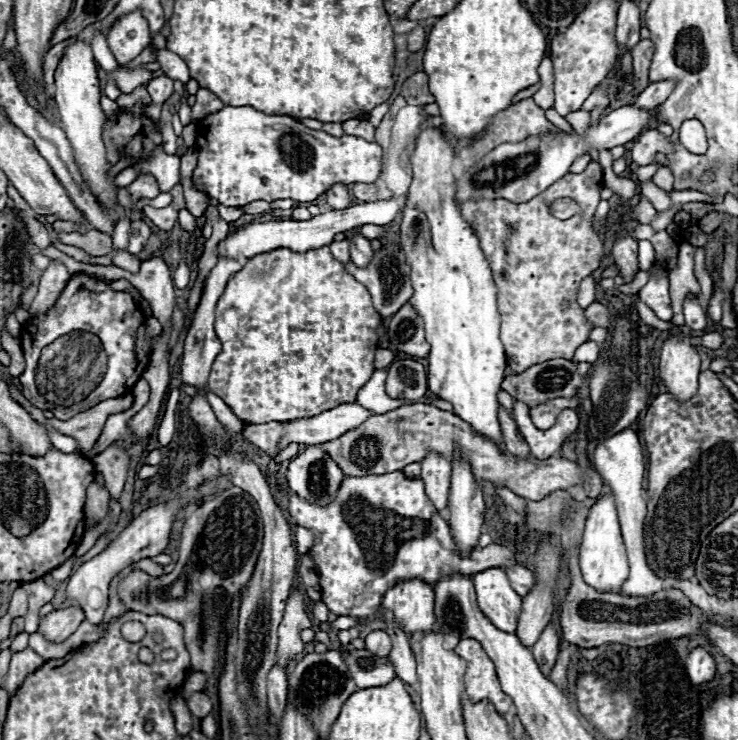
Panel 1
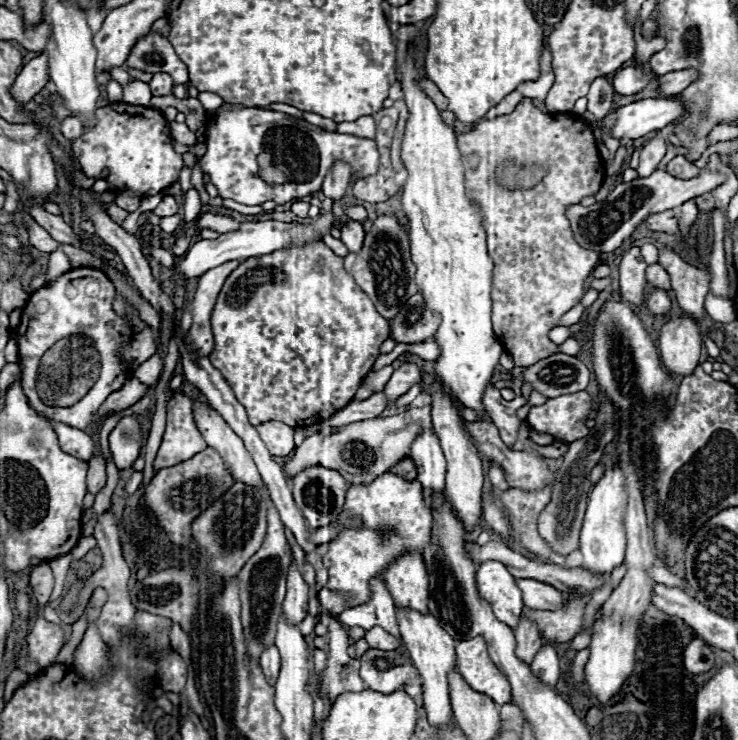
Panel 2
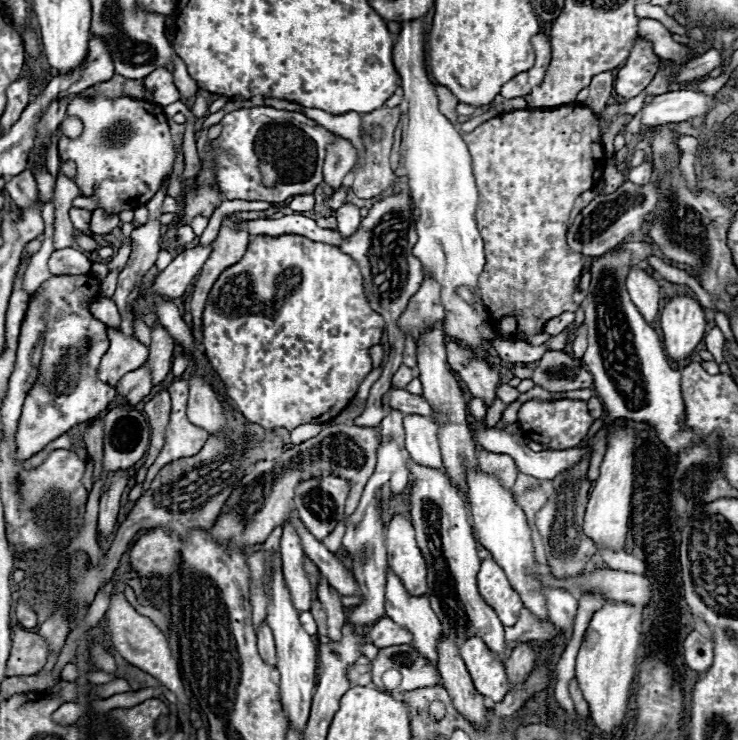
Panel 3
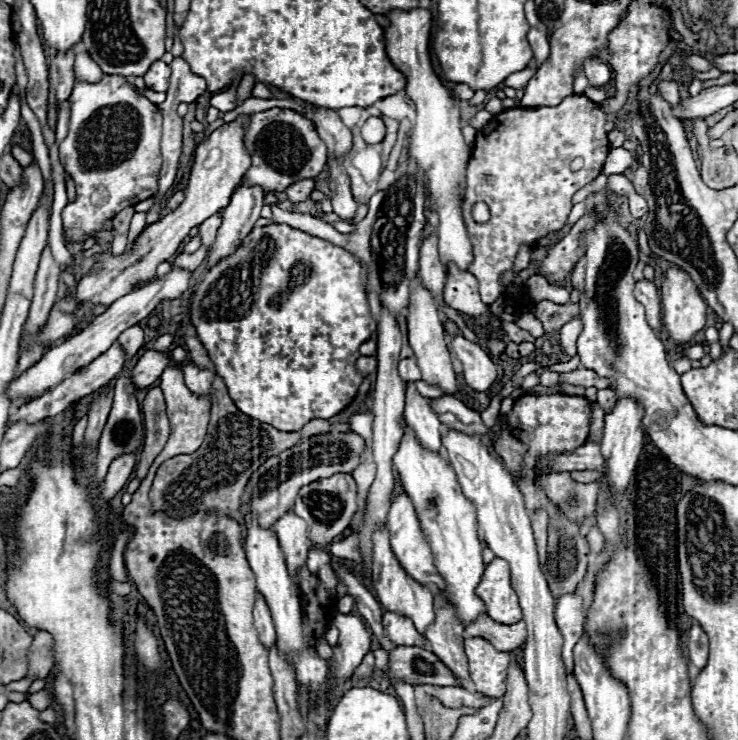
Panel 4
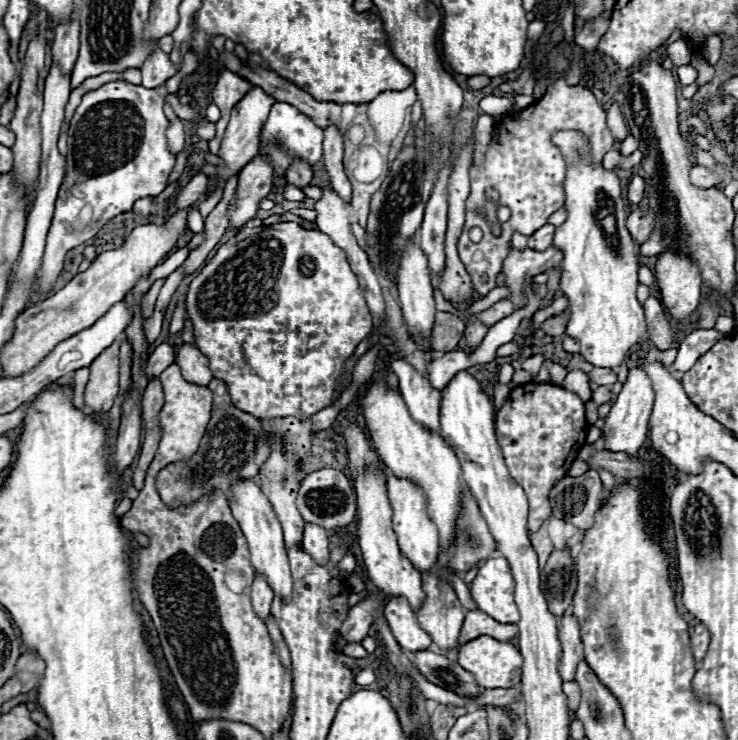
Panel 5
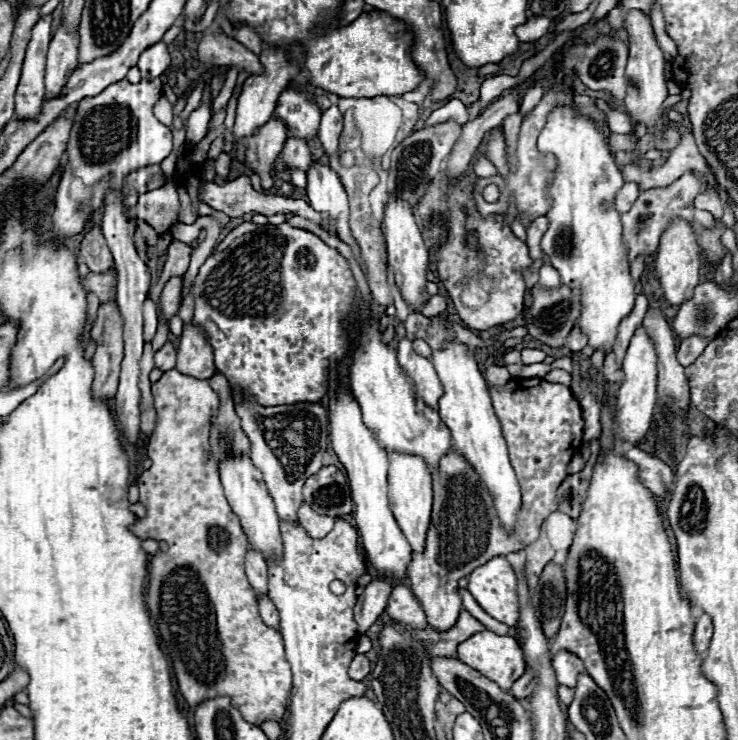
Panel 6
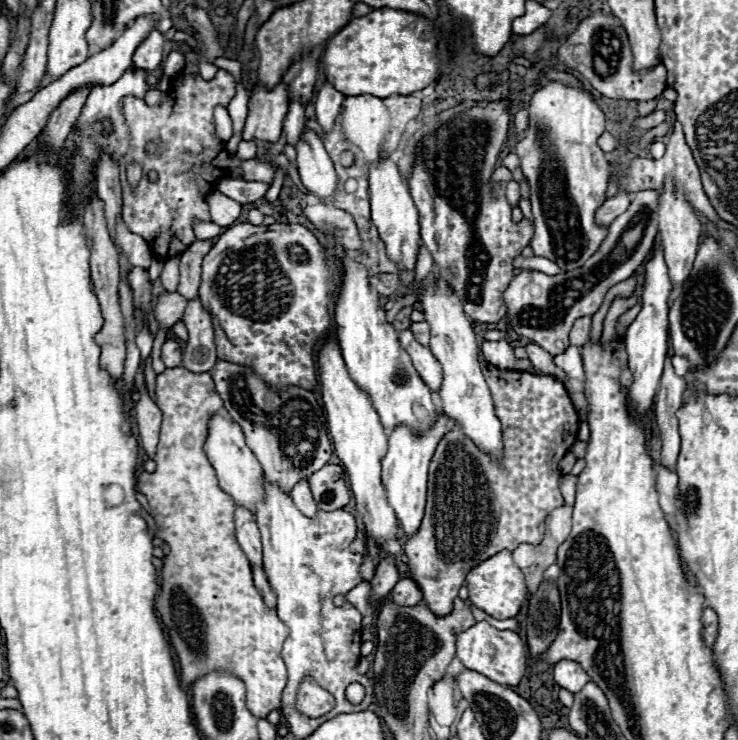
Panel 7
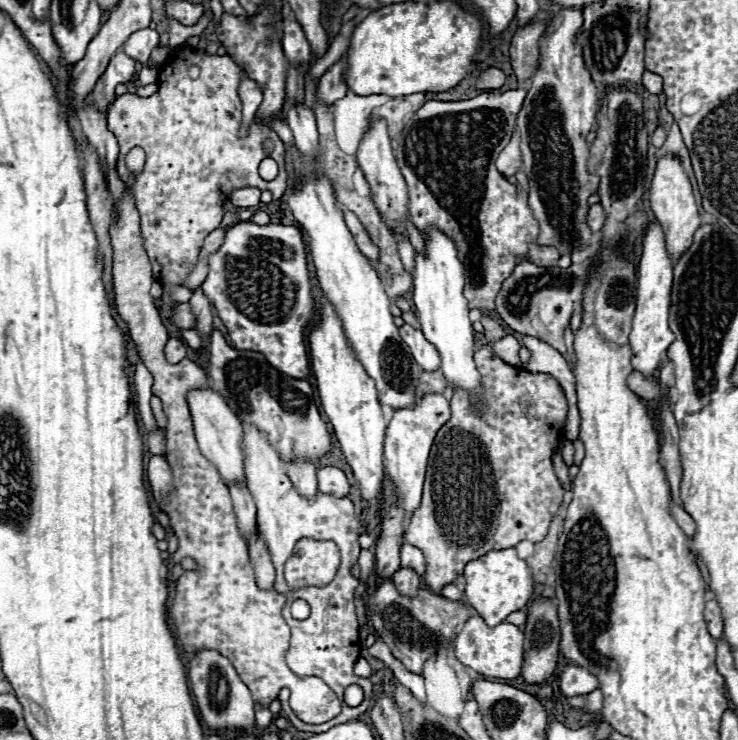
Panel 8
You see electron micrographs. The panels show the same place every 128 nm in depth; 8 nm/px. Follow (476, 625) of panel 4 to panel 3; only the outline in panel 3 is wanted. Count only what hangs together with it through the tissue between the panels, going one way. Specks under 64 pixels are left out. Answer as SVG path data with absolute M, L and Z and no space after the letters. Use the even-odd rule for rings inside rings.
M522 608L514 628L506 626L504 634L506 634L506 646L512 650L522 640L542 640L542 642L552 640L558 636L558 630L554 628L552 622L538 622L526 608Z

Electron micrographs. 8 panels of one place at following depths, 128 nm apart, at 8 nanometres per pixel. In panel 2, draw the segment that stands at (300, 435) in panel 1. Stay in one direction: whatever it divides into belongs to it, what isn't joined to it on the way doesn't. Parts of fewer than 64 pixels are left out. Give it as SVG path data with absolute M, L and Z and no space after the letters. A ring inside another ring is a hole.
M376 392L368 400L364 400L364 402L350 402L348 406L338 410L334 416L324 420L322 424L314 424L312 428L316 428L320 432L324 426L338 428L338 426L346 426L346 424L352 424L352 422L360 422L360 420L370 420L370 418L380 416L380 412L386 406L388 406L386 394L384 392Z

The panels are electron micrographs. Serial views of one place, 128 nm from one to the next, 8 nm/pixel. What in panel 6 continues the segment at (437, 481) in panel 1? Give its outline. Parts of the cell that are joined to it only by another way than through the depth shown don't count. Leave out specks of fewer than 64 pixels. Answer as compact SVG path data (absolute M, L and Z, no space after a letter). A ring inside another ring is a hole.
M400 338L398 342L398 362L406 370L406 374L412 378L418 396L430 406L436 408L438 400L442 396L442 384L436 376L436 370L428 358L418 356L412 350L412 342L408 338Z

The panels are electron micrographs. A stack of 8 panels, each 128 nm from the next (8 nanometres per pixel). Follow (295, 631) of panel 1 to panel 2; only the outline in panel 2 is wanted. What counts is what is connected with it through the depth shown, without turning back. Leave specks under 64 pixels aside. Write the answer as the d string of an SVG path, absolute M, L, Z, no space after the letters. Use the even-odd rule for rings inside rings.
M296 560L290 564L288 572L288 590L284 598L284 616L290 624L300 624L308 616L308 584L302 580Z

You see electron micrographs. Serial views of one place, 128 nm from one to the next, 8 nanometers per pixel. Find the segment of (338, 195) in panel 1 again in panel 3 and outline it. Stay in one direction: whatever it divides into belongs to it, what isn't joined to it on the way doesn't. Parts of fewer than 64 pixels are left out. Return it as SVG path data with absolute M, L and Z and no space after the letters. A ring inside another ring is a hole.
M336 136L332 144L326 146L326 162L324 162L324 182L330 188L338 188L342 178L354 168L356 164L356 148L350 140Z

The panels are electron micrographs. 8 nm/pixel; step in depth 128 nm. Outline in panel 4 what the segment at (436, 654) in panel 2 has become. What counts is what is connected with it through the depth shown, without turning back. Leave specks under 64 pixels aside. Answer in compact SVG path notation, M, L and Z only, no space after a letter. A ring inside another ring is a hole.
M386 524L382 528L376 528L374 536L372 536L372 586L374 586L374 592L380 600L380 604L390 612L400 612L400 614L412 618L418 632L424 634L426 626L434 622L432 592L424 584L418 584L412 576L408 576L406 570L398 564L396 556L392 554L392 548L390 548L390 532L388 532Z

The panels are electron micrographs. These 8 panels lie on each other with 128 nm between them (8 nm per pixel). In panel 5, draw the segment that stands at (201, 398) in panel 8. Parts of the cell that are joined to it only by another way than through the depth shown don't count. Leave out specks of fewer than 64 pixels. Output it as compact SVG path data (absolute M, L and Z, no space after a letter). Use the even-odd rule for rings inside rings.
M240 480L238 484L230 486L232 492L232 514L238 520L250 548L250 560L252 566L256 568L258 574L264 574L268 578L268 584L272 586L274 594L288 598L292 592L290 584L290 566L288 566L288 556L286 556L286 546L282 540L282 528L278 524L278 518L274 516L274 510L268 502L268 498L262 494L260 486L254 480Z

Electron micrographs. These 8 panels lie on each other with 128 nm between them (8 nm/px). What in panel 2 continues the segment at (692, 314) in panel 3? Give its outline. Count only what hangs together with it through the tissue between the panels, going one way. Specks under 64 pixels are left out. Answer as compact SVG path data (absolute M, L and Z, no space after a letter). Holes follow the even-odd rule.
M686 314L672 316L660 330L658 348L662 364L672 376L692 374L702 350L700 324Z

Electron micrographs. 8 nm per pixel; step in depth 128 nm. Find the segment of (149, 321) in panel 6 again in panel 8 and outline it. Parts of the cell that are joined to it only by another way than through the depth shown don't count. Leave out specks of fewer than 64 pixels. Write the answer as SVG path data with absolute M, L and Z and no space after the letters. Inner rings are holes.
M142 362L136 364L136 378L134 378L134 388L136 388L136 396L138 396L138 412L140 418L146 426L148 432L158 430L156 428L156 420L150 408L150 398L152 398L152 374L146 370L146 366Z

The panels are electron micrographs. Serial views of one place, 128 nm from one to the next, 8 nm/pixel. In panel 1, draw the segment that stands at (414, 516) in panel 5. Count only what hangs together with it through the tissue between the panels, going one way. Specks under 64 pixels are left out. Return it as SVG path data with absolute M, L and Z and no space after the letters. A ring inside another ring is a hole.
M402 580L388 588L382 608L394 612L394 620L406 634L428 632L434 624L434 590L422 580Z

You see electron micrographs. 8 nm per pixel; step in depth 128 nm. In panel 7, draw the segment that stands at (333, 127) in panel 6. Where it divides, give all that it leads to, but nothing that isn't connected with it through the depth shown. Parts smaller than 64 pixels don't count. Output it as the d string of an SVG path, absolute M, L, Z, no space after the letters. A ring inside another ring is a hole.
M328 80L324 82L322 90L316 96L316 118L318 118L318 122L320 122L320 126L322 126L324 132L332 128L336 116L340 114L344 98L346 96L342 92L338 92Z

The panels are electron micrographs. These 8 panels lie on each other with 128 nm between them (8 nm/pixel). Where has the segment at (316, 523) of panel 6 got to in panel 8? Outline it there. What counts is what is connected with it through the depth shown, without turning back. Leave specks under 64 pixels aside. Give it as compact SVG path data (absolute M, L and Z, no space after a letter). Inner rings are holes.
M290 460L288 476L302 496L310 498L316 494L316 466L310 460Z

